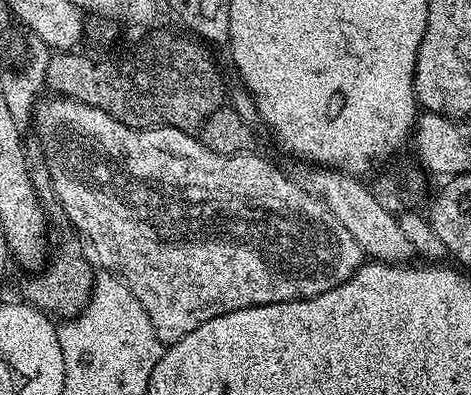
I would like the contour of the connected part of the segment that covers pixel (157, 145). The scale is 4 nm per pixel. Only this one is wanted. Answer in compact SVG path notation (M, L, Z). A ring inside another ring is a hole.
M59 94L49 95L49 100L41 99L35 107L34 133L40 139L40 152L44 155L43 167L48 170L52 179L52 191L55 203L60 203L68 220L92 243L96 256L100 259L101 269L111 275L120 277L120 281L138 298L142 310L150 318L154 326L154 334L161 345L167 346L186 338L190 330L198 330L202 322L210 322L210 318L218 318L222 314L230 314L234 310L246 310L250 306L266 306L291 300L314 298L318 294L326 294L326 290L334 290L342 282L346 282L365 263L366 257L354 242L354 234L334 218L334 214L318 198L306 194L295 179L284 176L280 168L275 168L261 154L247 156L223 156L214 154L193 133L183 132L177 128L131 128L118 122L110 114L90 106L86 102L72 100Z

